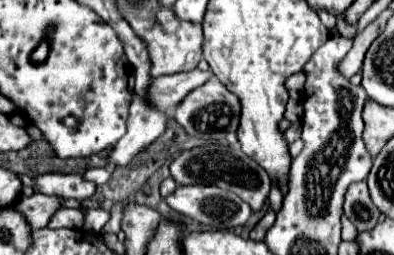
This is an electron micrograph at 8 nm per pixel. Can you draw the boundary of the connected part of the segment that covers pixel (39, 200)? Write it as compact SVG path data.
M34 193L32 197L24 197L18 201L20 211L24 211L24 215L28 215L28 223L32 225L32 229L42 229L48 225L48 221L52 219L52 215L62 207L60 197L56 195L44 195L44 193Z

